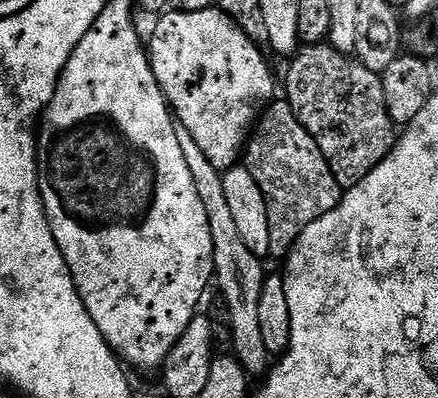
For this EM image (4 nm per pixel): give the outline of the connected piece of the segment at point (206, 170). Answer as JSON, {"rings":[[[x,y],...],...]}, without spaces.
{"rings":[[[177,127],[178,146],[182,146],[182,154],[186,154],[186,166],[190,166],[190,175],[194,177],[194,186],[198,186],[198,198],[202,198],[202,206],[206,206],[206,218],[210,222],[210,234],[214,242],[212,257],[214,258],[214,280],[220,283],[220,292],[224,295],[224,304],[228,307],[228,320],[232,323],[232,348],[244,371],[253,377],[263,377],[270,368],[270,353],[262,340],[262,331],[258,322],[258,304],[262,296],[266,277],[261,257],[254,255],[242,242],[242,234],[238,234],[238,225],[226,202],[224,177],[221,169],[210,166],[206,154],[190,138],[190,130]]]}

